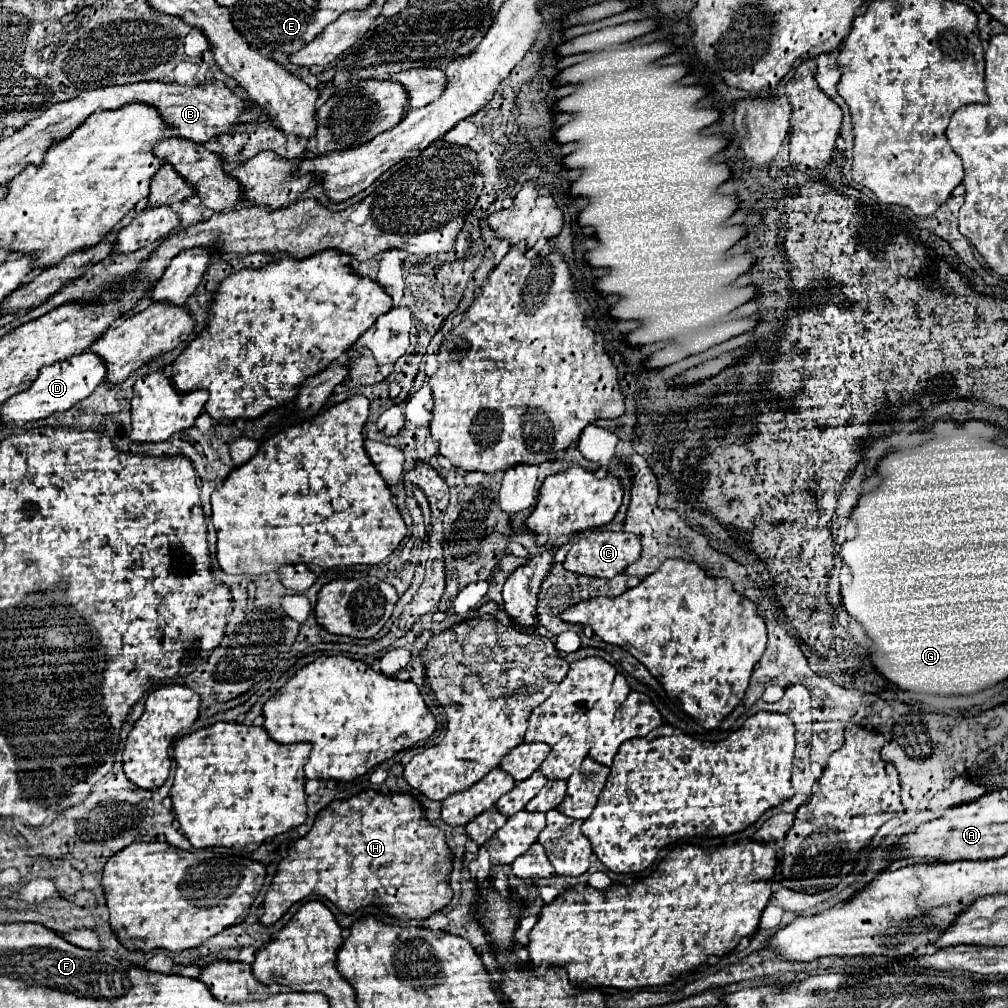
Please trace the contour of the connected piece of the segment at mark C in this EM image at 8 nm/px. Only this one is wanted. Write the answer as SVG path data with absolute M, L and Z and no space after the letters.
M602 530L596 534L588 534L572 542L572 548L564 560L564 568L576 574L584 576L596 576L596 578L614 578L616 574L624 572L630 564L634 564L640 558L642 546L636 534L630 532L610 532Z

